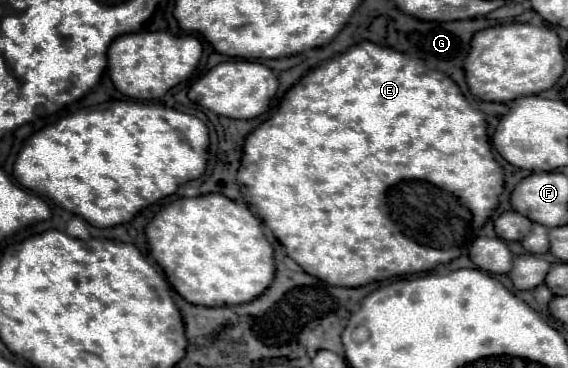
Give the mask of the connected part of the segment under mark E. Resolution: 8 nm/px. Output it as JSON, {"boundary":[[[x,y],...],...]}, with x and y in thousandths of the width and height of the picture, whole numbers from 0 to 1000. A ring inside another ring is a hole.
{"boundary":[[[637,111],[616,128],[609,144],[599,144],[549,188],[504,250],[496,291],[433,372],[415,486],[440,573],[482,628],[484,647],[504,671],[507,698],[518,704],[539,742],[592,780],[634,780],[683,753],[746,742],[768,720],[810,698],[813,682],[838,649],[842,628],[873,568],[880,524],[887,519],[887,465],[866,421],[852,307],[827,291],[806,231],[789,204],[750,188],[746,171],[732,155],[718,155],[715,144],[658,122],[651,111]]]}

